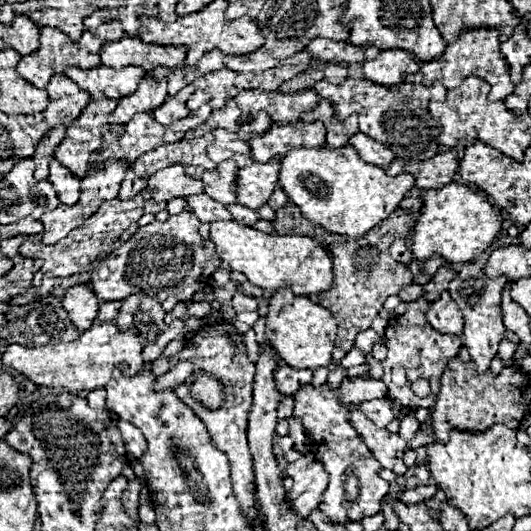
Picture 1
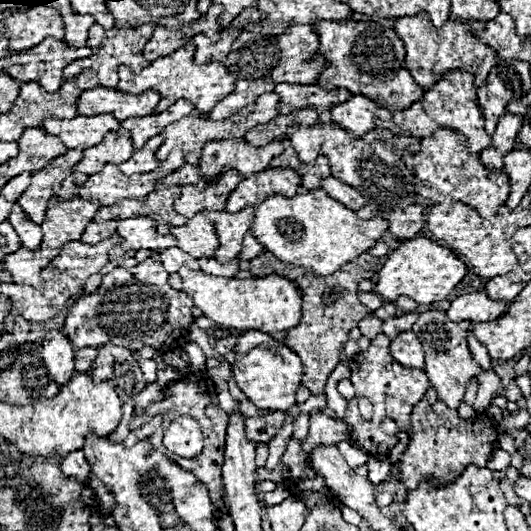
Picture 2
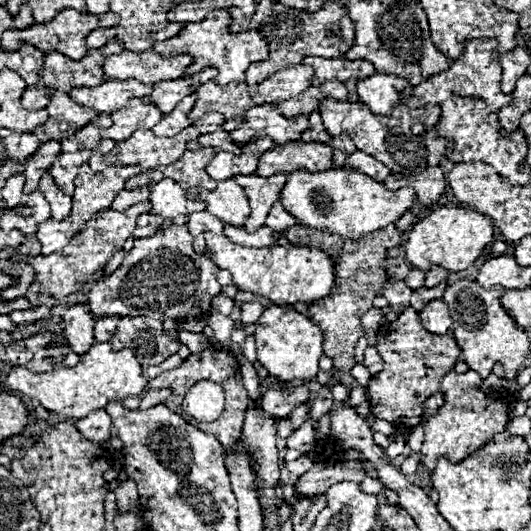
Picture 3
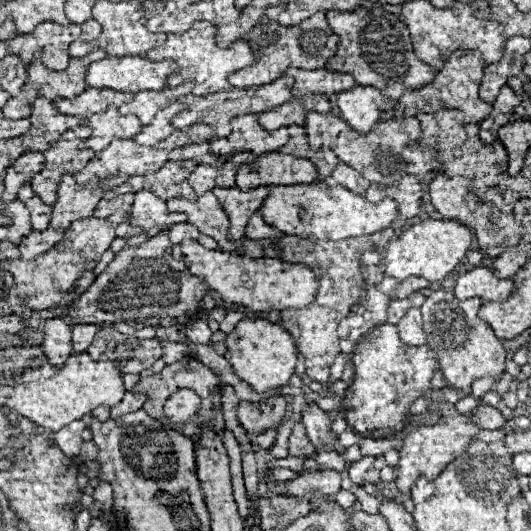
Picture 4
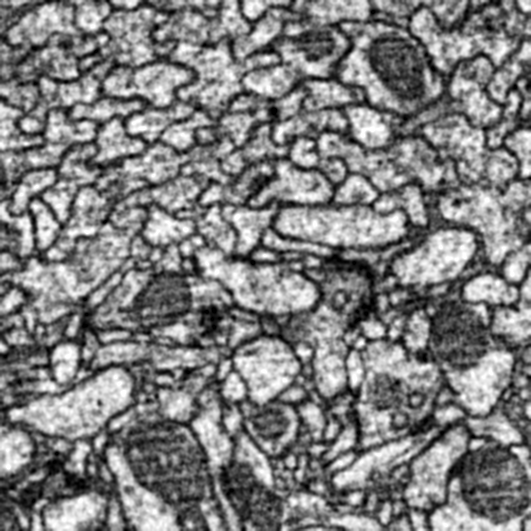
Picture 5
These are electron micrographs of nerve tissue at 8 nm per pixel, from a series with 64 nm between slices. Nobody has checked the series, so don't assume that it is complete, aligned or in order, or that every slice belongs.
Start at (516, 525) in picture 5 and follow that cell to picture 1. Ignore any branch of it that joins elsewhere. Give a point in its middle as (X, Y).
(486, 474)

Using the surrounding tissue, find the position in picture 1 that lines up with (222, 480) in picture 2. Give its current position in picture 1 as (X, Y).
(246, 438)

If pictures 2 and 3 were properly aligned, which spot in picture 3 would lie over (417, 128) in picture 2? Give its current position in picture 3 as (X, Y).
(436, 93)

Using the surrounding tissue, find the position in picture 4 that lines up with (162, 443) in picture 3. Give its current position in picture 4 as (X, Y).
(138, 450)

